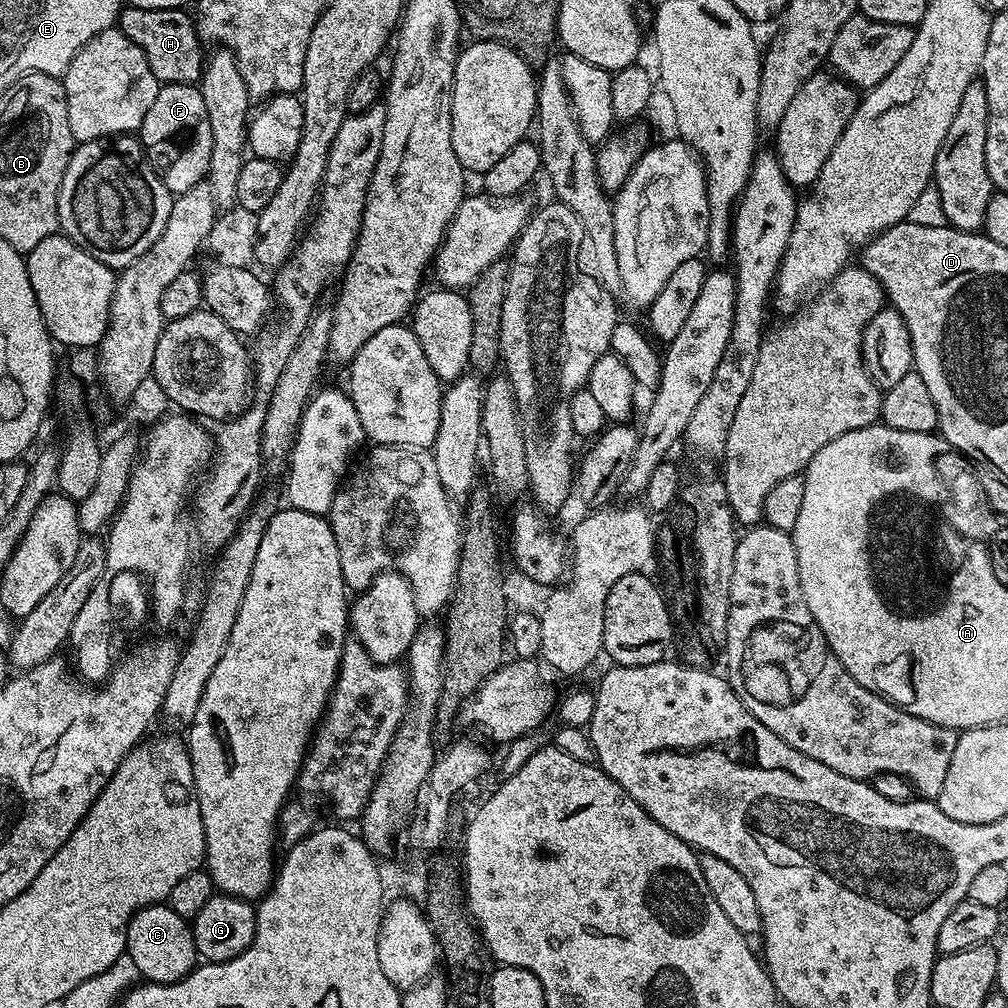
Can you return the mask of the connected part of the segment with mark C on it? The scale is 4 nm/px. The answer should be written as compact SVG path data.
M167 903L139 908L128 924L126 953L134 960L139 975L153 984L173 984L191 974L197 967L198 957L189 921L184 920Z

